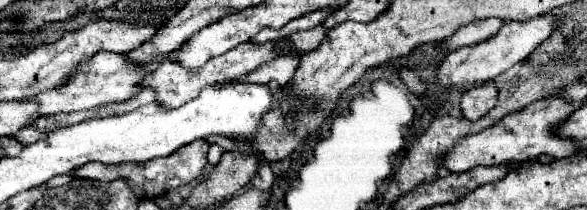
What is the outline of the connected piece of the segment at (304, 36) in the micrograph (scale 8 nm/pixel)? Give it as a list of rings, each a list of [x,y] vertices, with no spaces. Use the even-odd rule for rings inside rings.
[[[317,26],[310,30],[294,32],[294,34],[288,36],[288,38],[290,38],[292,48],[294,48],[298,54],[305,54],[316,49],[327,36],[327,33],[327,29],[324,29],[322,26]]]

